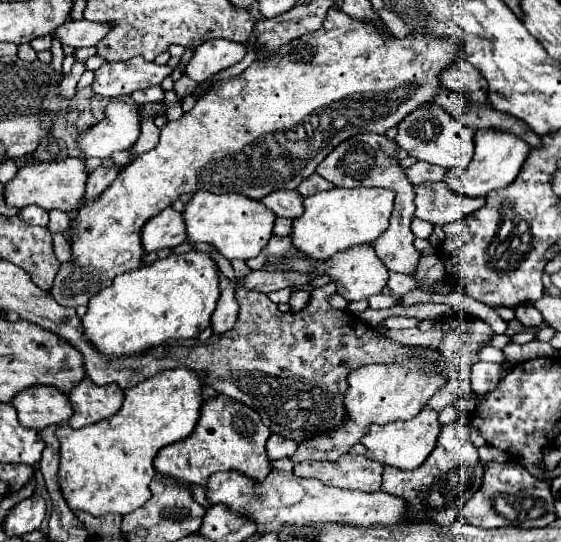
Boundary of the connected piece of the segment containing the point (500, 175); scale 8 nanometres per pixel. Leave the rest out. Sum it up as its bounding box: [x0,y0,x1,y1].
[445,129,531,197]

